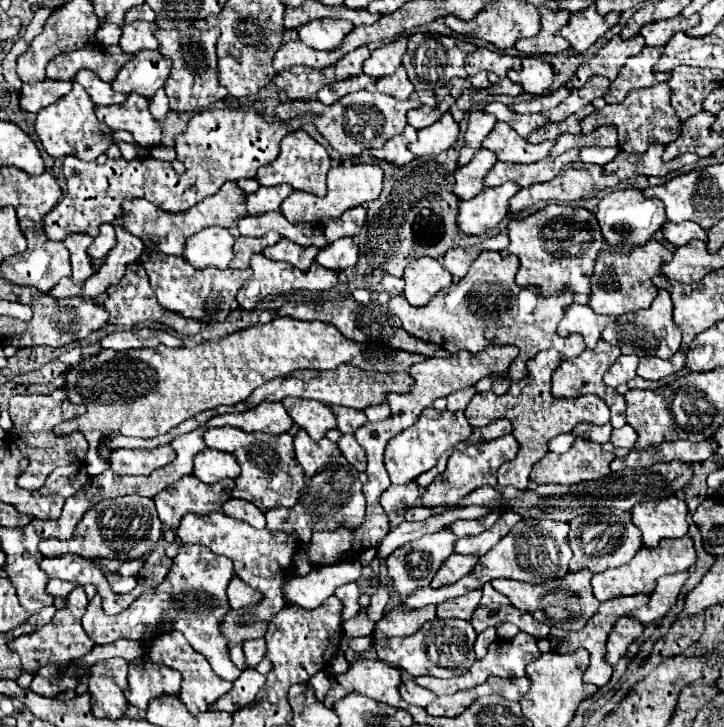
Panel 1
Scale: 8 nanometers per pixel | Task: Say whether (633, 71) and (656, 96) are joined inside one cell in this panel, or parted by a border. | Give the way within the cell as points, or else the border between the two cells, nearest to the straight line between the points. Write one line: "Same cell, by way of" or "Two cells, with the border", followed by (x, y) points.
Two cells, with the border (607, 103), (615, 104), (624, 101), (625, 97), (632, 90), (649, 88), (661, 83), (668, 83)

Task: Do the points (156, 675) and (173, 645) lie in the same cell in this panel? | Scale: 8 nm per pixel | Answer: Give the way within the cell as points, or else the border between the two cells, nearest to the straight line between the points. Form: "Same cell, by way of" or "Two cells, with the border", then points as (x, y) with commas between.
Two cells, with the border (146, 654), (154, 664), (172, 667), (182, 675), (181, 688), (178, 695)

